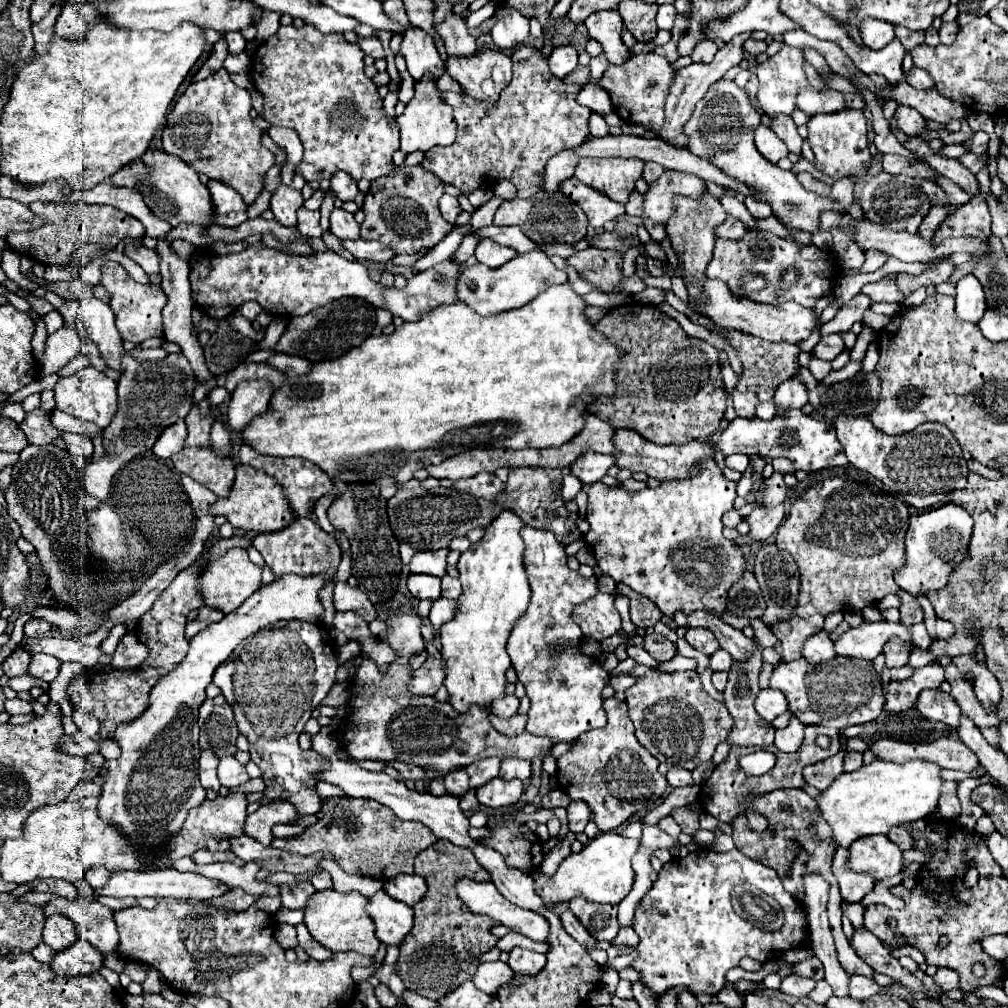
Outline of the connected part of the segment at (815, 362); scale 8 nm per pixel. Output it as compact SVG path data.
M812 357L808 368L810 368L810 372L820 380L820 373L827 373L832 370L831 363L827 361L823 361L821 359Z

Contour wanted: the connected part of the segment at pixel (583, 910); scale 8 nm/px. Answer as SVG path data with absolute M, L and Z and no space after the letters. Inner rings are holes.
M576 896L568 902L570 910L576 914L576 918L588 928L588 932L598 940L614 940L618 934L618 908L614 910L612 904L594 904L590 900L584 900L582 896Z

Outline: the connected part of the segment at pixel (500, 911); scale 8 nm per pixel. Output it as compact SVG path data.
M464 878L456 884L456 892L472 912L486 914L508 926L512 932L520 932L536 942L546 942L550 936L550 924L544 916L512 904L492 882Z

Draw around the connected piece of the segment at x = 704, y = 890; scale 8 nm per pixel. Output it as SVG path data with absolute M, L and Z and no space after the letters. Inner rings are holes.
M700 848L694 854L664 864L658 880L636 908L634 918L634 930L640 936L640 956L632 966L642 972L642 982L658 994L686 986L694 996L714 996L726 984L726 972L738 966L744 956L766 962L776 960L784 950L808 944L806 910L784 890L774 870L760 868L758 862L740 854L736 848L724 854ZM736 884L750 884L778 900L784 910L784 926L778 932L764 932L736 916L730 904L730 892Z

